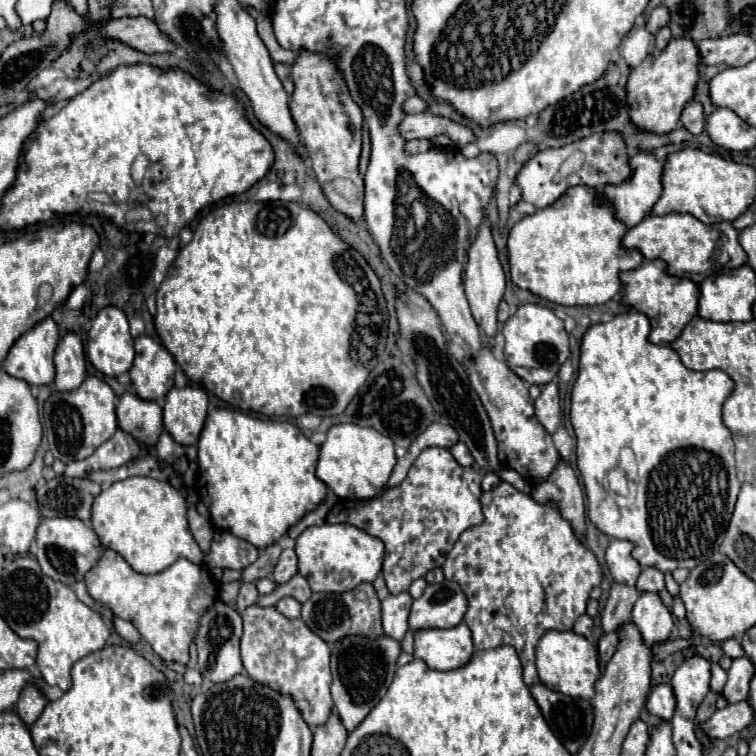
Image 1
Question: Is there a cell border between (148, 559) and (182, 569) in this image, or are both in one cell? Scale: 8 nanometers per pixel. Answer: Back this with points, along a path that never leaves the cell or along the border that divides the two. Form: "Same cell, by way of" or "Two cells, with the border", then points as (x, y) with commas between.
Two cells, with the border (121, 555), (129, 563), (129, 566), (133, 567), (133, 570), (146, 575), (158, 574), (166, 570), (179, 558), (189, 559), (197, 564), (204, 563)

